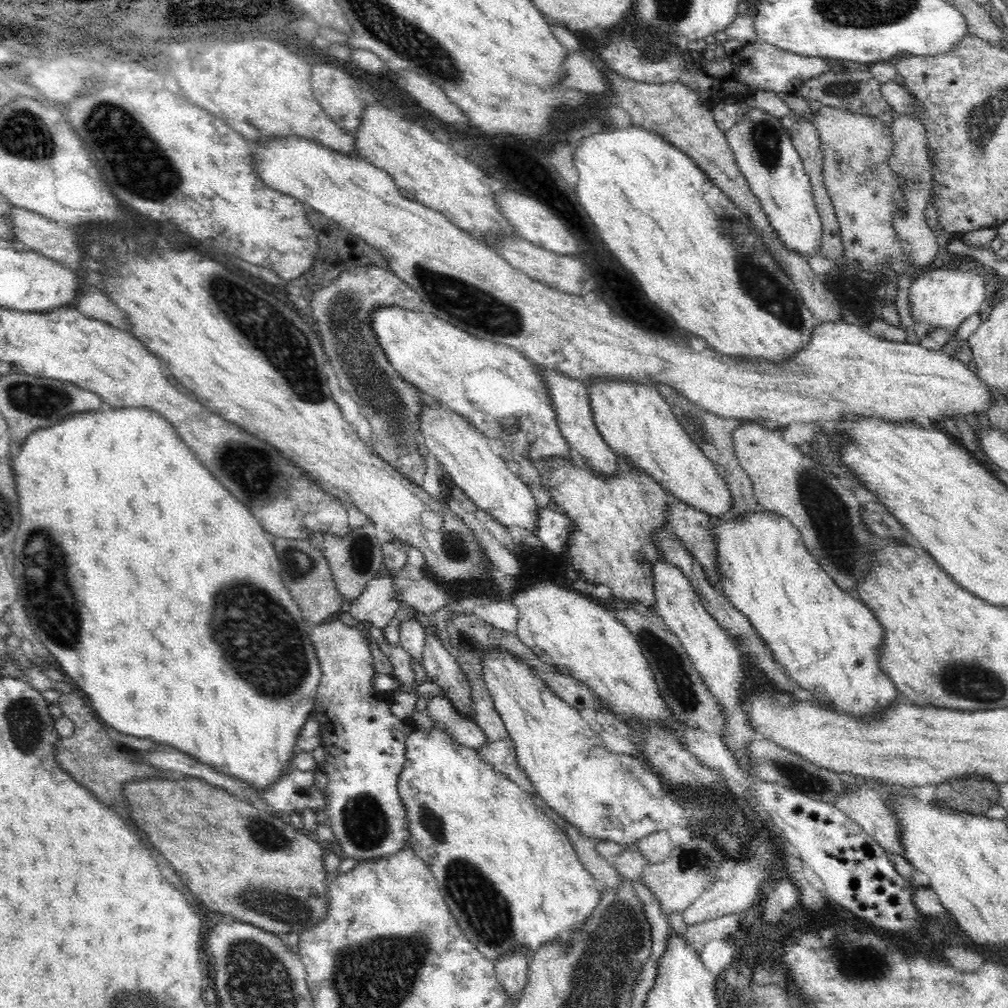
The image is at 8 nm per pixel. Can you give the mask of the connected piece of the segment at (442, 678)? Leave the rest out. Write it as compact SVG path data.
M427 629L422 662L428 678L442 687L444 695L464 718L472 720L474 701L464 670L456 658L448 652L446 643L439 636L432 636Z

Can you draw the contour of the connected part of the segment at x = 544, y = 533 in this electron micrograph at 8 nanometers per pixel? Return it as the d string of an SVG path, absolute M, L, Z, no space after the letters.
M554 507L537 508L537 537L542 545L556 555L567 554L563 546L568 547L568 537L573 529L573 522L565 515L558 513Z

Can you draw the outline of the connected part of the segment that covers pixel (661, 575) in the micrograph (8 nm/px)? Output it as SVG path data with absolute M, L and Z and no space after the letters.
M658 560L658 564L652 566L654 575L654 591L656 606L663 625L670 629L682 641L686 653L690 655L696 671L701 676L705 686L716 699L722 713L724 713L724 736L722 741L730 751L734 751L740 765L744 765L752 775L755 775L749 761L747 746L750 741L758 736L758 732L751 726L742 704L744 695L742 684L745 676L742 669L741 654L728 633L720 627L720 624L706 611L698 593L686 578L683 571L674 564L664 560Z

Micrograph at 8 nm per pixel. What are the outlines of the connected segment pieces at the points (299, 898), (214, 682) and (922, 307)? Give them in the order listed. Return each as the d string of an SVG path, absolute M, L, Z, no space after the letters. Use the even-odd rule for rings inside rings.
M152 776L152 778L137 779L126 782L120 789L124 793L124 800L130 815L138 828L150 838L150 842L158 848L158 852L170 862L172 868L180 875L181 881L188 887L188 890L200 898L204 902L204 906L208 906L214 912L220 914L232 914L234 918L254 924L266 932L274 932L274 934L290 934L290 932L304 932L308 928L318 926L326 916L328 916L328 883L326 883L326 868L324 867L324 848L312 840L307 832L298 832L296 827L290 825L285 817L279 814L268 813L266 808L254 806L246 801L240 800L238 797L231 795L220 787L204 782L202 779L190 776L175 776L174 778L163 778L160 776Z
M104 404L97 411L72 413L60 422L31 432L19 446L18 454L10 458L10 463L22 514L22 524L14 540L14 548L18 550L14 556L18 558L14 562L14 572L11 572L18 584L18 598L26 608L36 639L42 641L60 663L64 677L70 678L78 692L84 694L103 724L122 734L149 738L167 748L178 749L218 771L242 779L260 791L287 771L288 761L298 750L297 734L311 717L322 673L313 642L306 633L309 624L294 603L288 586L284 585L273 543L248 507L230 496L230 492L216 482L209 469L194 456L164 416L142 406L110 407ZM30 548L48 548L48 552L32 552ZM252 618L264 618L264 622L252 624ZM208 620L210 644L186 646L208 640ZM154 640L168 642L172 646L158 646Z
M938 266L920 275L909 288L911 318L920 334L930 329L944 329L949 335L956 333L958 326L971 314L976 314L986 300L986 280L980 270Z

